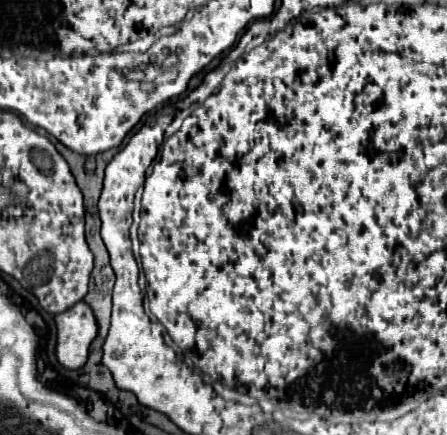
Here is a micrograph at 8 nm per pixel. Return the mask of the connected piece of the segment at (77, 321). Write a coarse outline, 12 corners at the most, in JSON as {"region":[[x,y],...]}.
{"region":[[82,301],[54,317],[56,359],[80,369],[96,337],[92,309]]}

